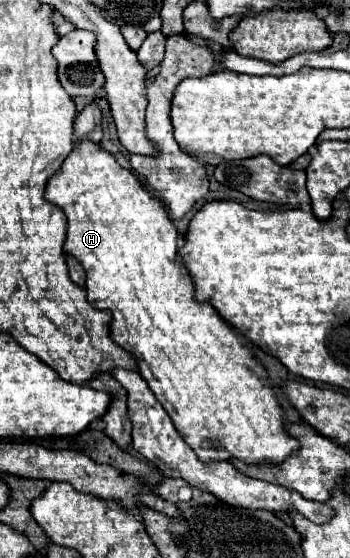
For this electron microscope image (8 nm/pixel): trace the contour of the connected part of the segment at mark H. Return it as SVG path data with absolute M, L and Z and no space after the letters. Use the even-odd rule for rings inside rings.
M79 139L75 145L73 145L73 151L69 153L69 157L63 161L61 169L49 179L47 183L47 189L45 189L45 199L53 205L57 205L65 217L67 217L67 239L65 239L65 255L71 255L75 257L83 269L87 271L87 285L85 285L85 291L87 291L87 299L89 303L95 307L95 309L103 309L103 311L111 311L113 315L113 321L111 321L111 339L121 347L125 349L127 353L131 353L137 363L139 363L139 373L141 377L149 383L149 389L153 391L153 395L157 397L157 401L163 405L163 409L169 413L169 417L173 419L177 431L183 435L185 443L191 445L191 449L197 453L197 457L203 461L203 463L215 463L215 461L231 461L231 459L239 459L243 463L249 463L249 465L279 465L283 463L287 457L291 457L293 453L299 451L299 441L293 439L291 435L287 435L285 431L285 411L283 407L279 405L279 399L273 391L273 387L269 387L269 379L267 379L267 371L263 367L263 363L253 355L251 347L245 345L235 333L233 329L217 315L217 311L207 305L207 303L197 303L193 299L193 283L189 279L189 273L181 267L181 263L177 263L177 239L179 239L179 233L173 225L173 221L169 219L161 199L157 199L153 193L149 193L141 181L137 179L135 173L123 169L115 157L105 151L99 143L93 143L91 139Z

